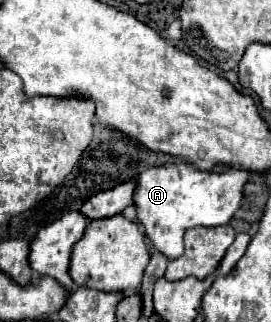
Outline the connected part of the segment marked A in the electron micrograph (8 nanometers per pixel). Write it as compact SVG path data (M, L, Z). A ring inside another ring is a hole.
M175 162L165 166L153 166L143 170L135 180L123 182L111 190L91 196L83 206L81 214L89 220L101 220L115 214L121 214L125 206L135 206L137 222L143 224L145 236L151 240L153 248L163 254L169 262L183 254L183 234L195 226L223 226L229 224L233 214L239 210L243 200L243 184L249 180L247 170L227 170L223 174L203 172L187 162ZM135 190L135 196L133 196Z

